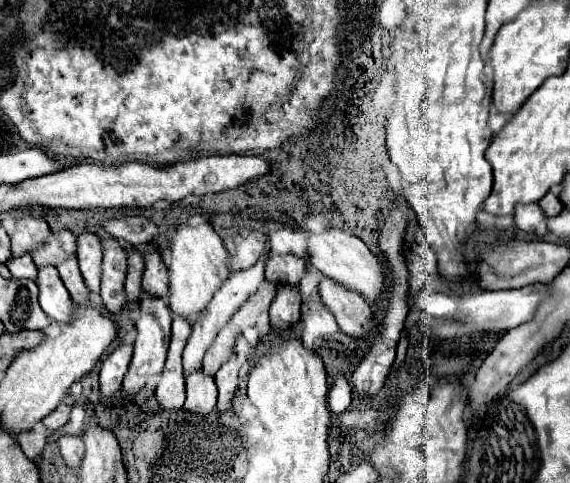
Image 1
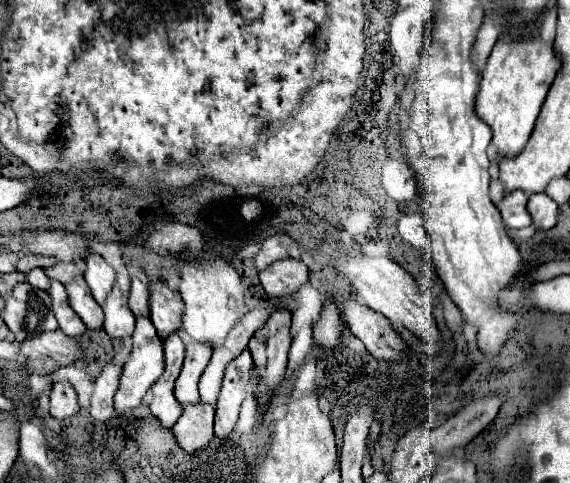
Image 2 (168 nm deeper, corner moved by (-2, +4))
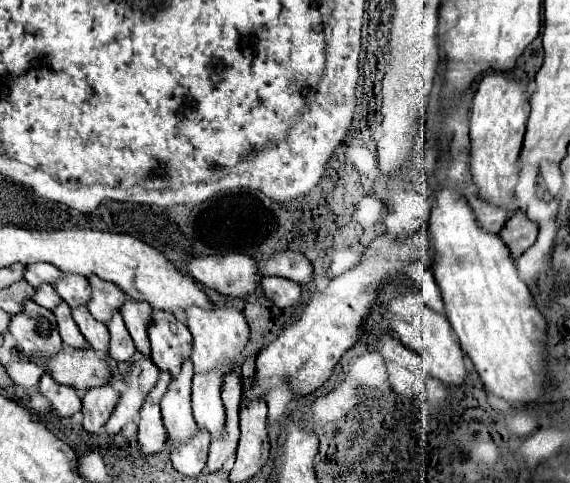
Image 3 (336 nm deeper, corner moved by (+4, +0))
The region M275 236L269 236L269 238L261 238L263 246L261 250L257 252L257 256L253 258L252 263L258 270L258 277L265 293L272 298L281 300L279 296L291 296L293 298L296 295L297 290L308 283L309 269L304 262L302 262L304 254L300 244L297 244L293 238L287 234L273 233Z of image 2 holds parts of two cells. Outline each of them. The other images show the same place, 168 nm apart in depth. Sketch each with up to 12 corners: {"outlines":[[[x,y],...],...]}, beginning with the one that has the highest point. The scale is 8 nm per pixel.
{"outlines":[[[287,234],[261,238],[252,263],[258,272],[285,258],[302,261],[300,244]],[[285,258],[260,271],[269,297],[293,298],[309,269]]]}

